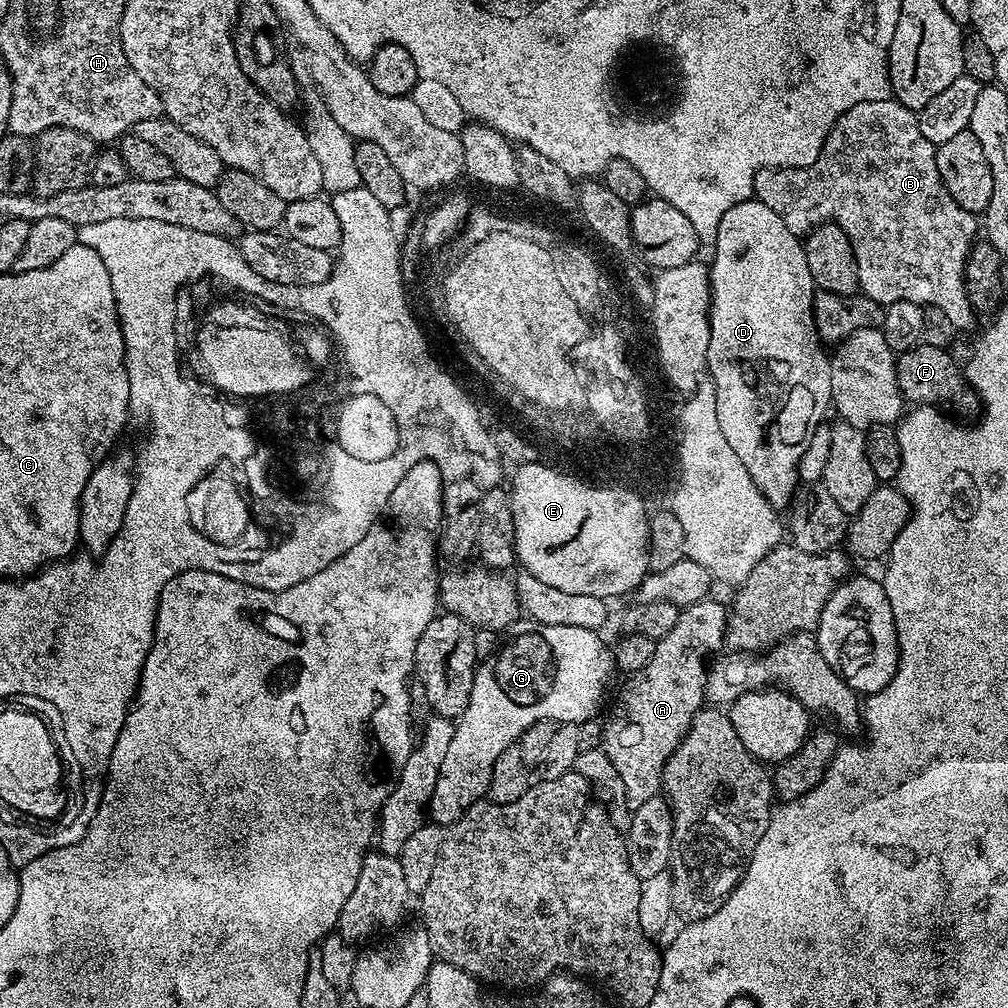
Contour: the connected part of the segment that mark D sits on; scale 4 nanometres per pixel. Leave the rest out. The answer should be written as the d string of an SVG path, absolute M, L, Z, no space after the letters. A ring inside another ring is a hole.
M755 198L743 200L724 216L714 241L715 248L716 257L710 260L710 279L712 281L710 321L712 334L706 357L706 372L707 375L712 375L710 383L716 390L718 426L722 426L722 434L726 437L726 442L730 442L734 454L738 454L738 459L746 466L757 491L764 496L773 509L779 510L779 508L784 507L784 509L787 509L797 495L796 483L800 480L800 459L804 456L804 447L815 438L816 427L823 422L824 415L830 412L830 405L832 404L830 356L828 352L823 352L825 349L822 347L822 341L816 331L812 275L808 269L801 237L794 235L786 227L786 222L782 222L782 218L778 218L778 214L774 214L774 210L770 210L770 206L766 206L761 200Z

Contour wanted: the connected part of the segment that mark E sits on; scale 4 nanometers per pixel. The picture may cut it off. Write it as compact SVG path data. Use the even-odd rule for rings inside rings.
M526 465L520 466L516 475L516 493L511 497L512 517L514 518L514 543L516 543L516 558L519 567L523 571L550 586L554 590L566 590L566 594L590 594L591 596L624 596L635 593L639 588L644 577L648 575L650 569L648 566L648 526L650 523L649 513L644 513L644 504L641 493L639 492L616 492L610 489L604 489L602 492L592 492L592 488L581 486L581 484L572 484L572 480L564 480L564 476L552 476L545 468L527 468Z

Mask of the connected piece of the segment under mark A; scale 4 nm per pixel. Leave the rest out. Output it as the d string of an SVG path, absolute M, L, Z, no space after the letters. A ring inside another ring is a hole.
M715 598L687 605L681 611L678 622L674 622L669 632L656 641L656 649L642 673L642 678L629 679L632 681L621 690L620 697L617 698L616 705L608 716L608 721L606 719L603 721L602 749L613 763L616 780L624 787L624 796L629 800L629 805L641 804L646 802L646 798L654 798L658 795L664 782L664 767L669 758L676 753L676 747L684 741L684 736L695 722L700 709L705 707L706 661L713 654L719 653L721 651L719 648L722 648L725 643L728 613L729 609L725 605L720 605Z

